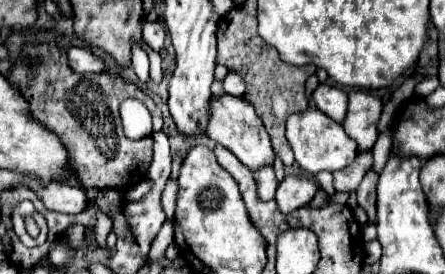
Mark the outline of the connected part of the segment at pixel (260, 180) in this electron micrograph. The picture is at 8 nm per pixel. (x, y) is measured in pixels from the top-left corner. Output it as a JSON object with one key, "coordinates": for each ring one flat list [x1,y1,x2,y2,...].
{"coordinates":[[265,165,263,169,255,169,253,171,253,177,255,177,257,187,259,187,259,197,263,201,271,201,275,197,275,189,279,185,273,165]]}

